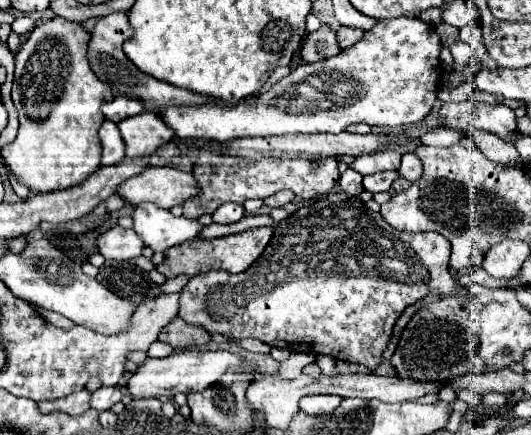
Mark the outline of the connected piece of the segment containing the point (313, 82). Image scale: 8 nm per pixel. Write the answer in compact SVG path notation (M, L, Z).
M400 16L392 20L378 20L376 26L364 32L364 36L354 46L342 50L340 54L328 60L298 66L286 78L274 84L266 94L254 100L254 104L242 100L236 106L216 106L216 104L204 104L200 108L168 106L162 118L166 120L166 124L172 126L178 138L216 138L216 140L232 140L242 136L282 136L300 132L338 134L346 126L358 122L390 128L404 124L418 124L430 114L436 102L438 82L442 74L440 50L442 50L440 36L430 24L422 22L420 18Z

